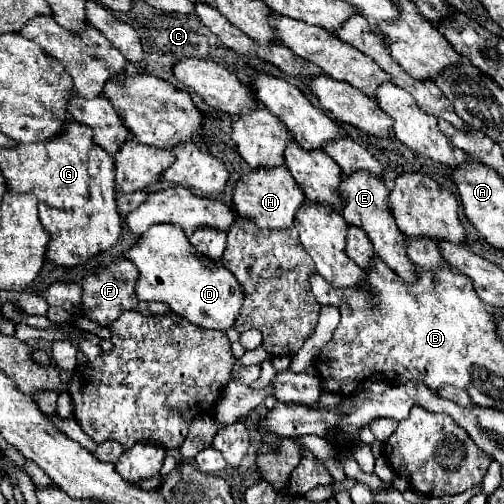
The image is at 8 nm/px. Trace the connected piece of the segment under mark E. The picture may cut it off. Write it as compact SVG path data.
M354 172L352 176L344 178L340 184L340 192L344 198L344 208L342 208L342 216L348 224L354 224L358 228L362 228L366 232L366 236L372 240L374 250L378 256L382 256L382 260L394 268L394 272L408 284L412 284L416 280L416 266L414 262L410 262L408 254L406 254L406 240L402 236L402 232L398 230L394 216L390 214L390 208L386 206L386 198L388 198L388 188L384 186L382 180L374 178L368 172Z

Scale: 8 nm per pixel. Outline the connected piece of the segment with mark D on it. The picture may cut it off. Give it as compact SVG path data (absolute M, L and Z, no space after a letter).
M170 224L152 226L126 252L126 258L132 260L140 272L136 282L136 294L140 300L164 302L172 312L202 328L228 330L234 326L244 302L244 290L240 282L234 280L234 274L222 264L216 268L216 262L204 254L198 254L198 250L190 246L182 228Z

